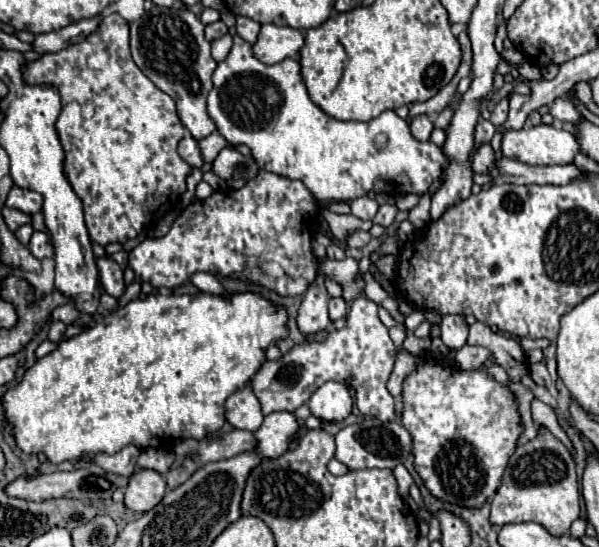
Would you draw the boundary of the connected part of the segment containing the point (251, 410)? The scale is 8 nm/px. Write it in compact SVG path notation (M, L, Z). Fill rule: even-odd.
M248 381L242 389L234 391L228 399L226 399L226 419L230 425L234 425L236 429L244 429L244 431L254 431L258 429L258 425L262 425L262 409L260 409L260 401L252 391L252 383Z

